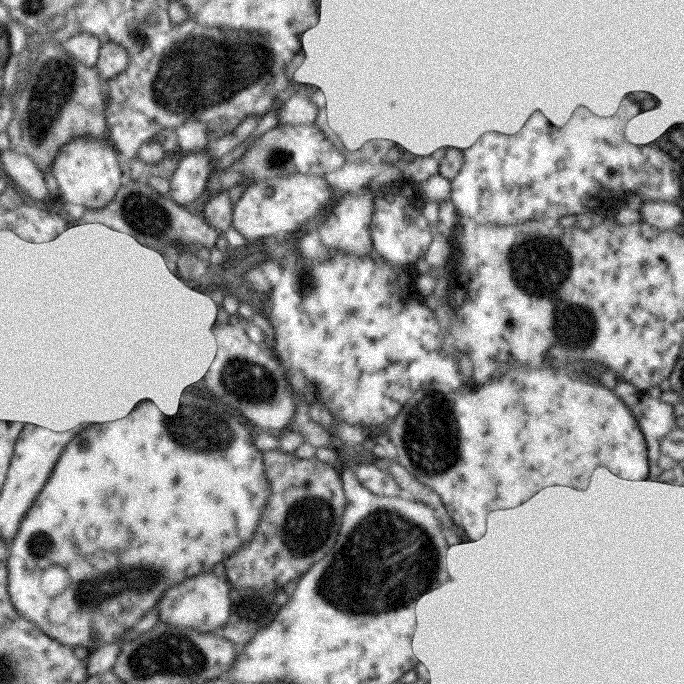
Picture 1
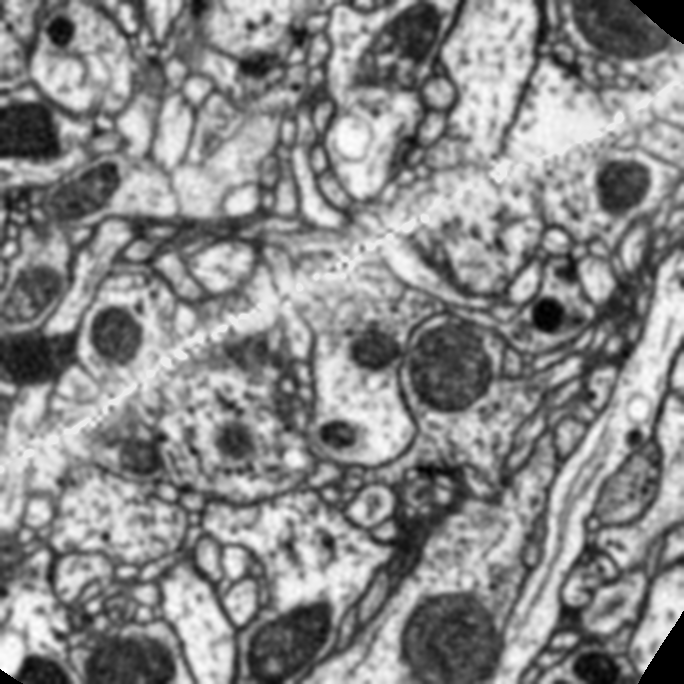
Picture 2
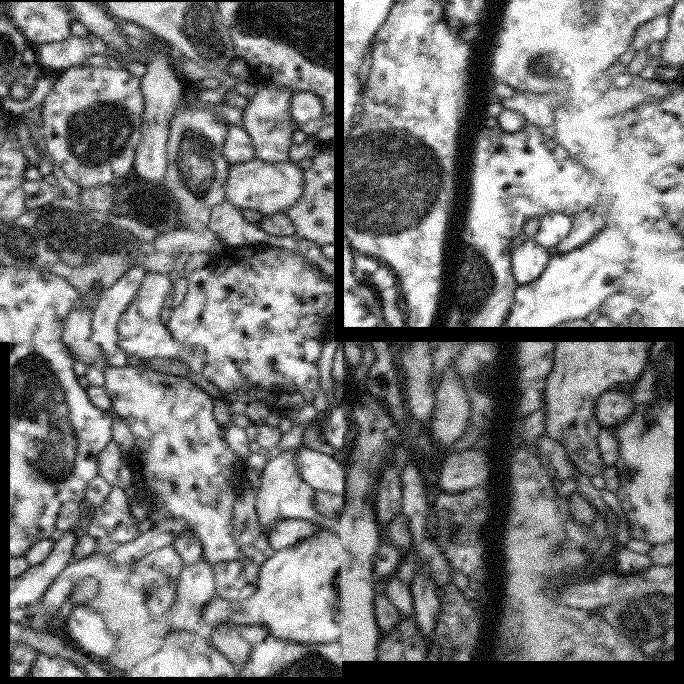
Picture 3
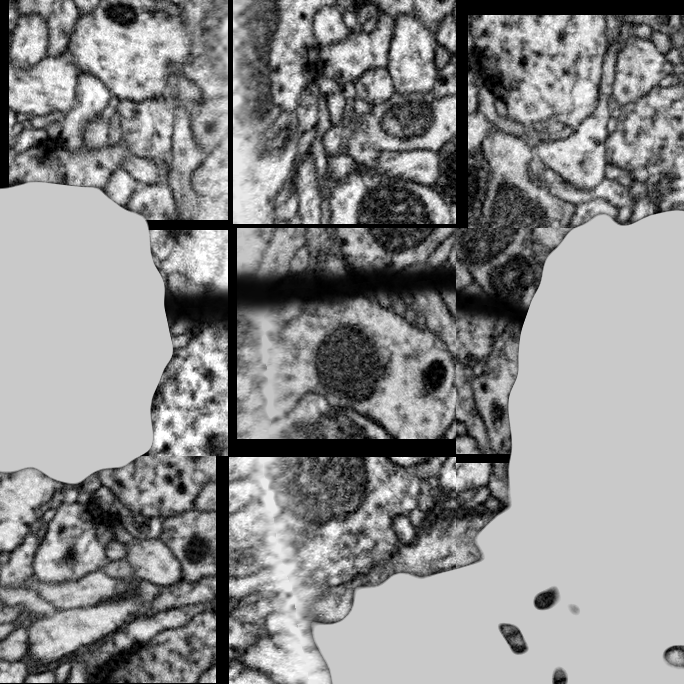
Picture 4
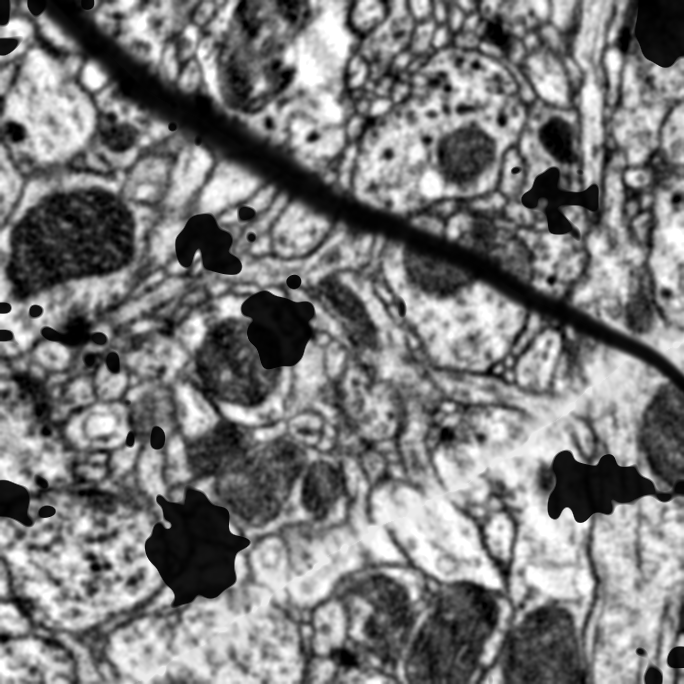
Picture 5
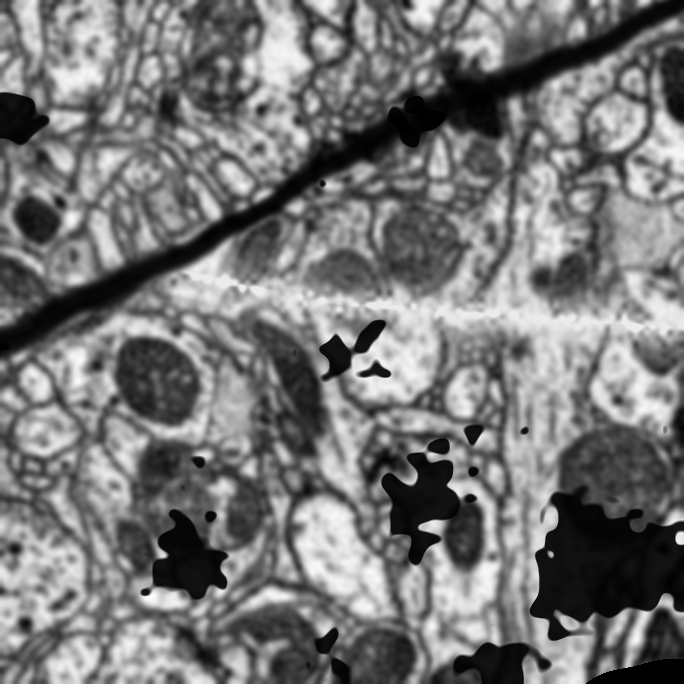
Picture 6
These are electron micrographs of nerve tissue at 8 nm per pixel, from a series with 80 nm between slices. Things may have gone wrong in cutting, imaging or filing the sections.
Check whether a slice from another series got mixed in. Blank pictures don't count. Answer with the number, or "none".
1

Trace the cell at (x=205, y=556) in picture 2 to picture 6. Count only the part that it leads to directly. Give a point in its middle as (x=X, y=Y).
(x=310, y=388)

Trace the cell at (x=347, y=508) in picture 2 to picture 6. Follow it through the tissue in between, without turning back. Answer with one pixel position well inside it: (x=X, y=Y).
(x=466, y=393)

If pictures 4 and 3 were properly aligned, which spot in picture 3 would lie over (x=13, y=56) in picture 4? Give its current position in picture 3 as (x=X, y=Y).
(x=329, y=460)

